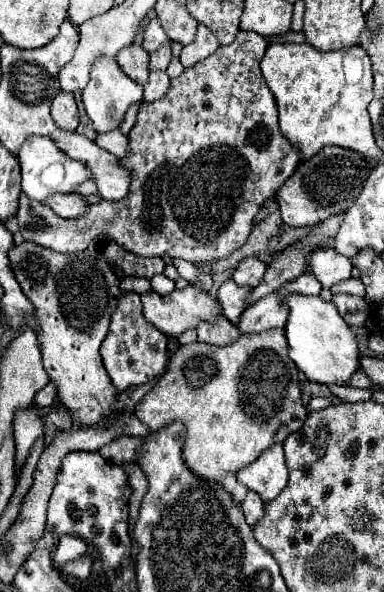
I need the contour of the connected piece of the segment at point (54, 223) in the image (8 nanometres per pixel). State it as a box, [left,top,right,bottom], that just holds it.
[17,31,301,265]

